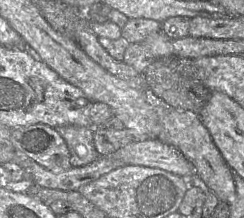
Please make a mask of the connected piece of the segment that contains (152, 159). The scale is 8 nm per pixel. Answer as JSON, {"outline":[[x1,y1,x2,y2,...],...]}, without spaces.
{"outline":[[158,139,135,140,106,157,122,161,125,165,159,168,196,182,194,167,188,159,177,148,167,145]]}

